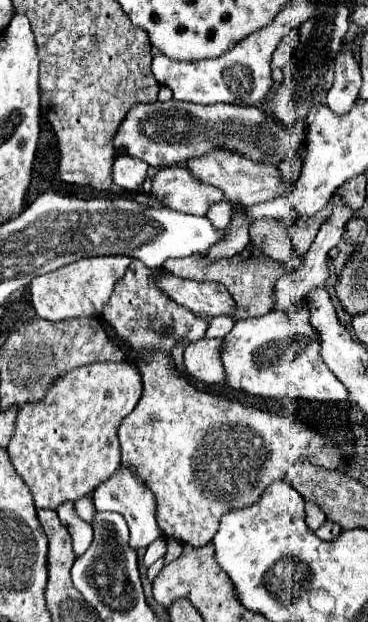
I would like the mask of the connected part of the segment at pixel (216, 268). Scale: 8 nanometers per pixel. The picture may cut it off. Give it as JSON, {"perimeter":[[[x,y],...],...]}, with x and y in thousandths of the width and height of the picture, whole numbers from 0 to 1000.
{"perimeter":[[[674,392],[652,408],[625,412],[625,415],[598,415],[598,418],[565,418],[565,412],[549,408],[516,408],[505,415],[457,415],[446,421],[446,431],[462,434],[473,444],[489,447],[511,447],[511,450],[576,450],[576,453],[598,453],[609,457],[630,479],[641,482],[641,505],[630,505],[636,514],[652,511],[679,511],[679,508],[717,508],[745,495],[745,463],[750,453],[783,441],[783,434],[772,434],[772,428],[755,418],[728,415],[723,408],[712,408],[712,402],[701,402],[701,395]]]}

